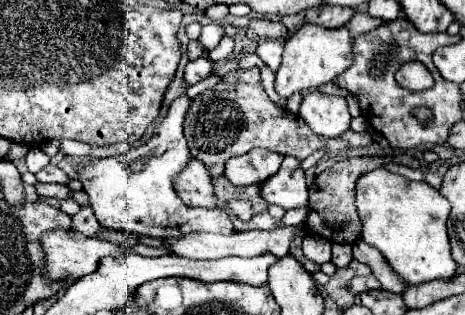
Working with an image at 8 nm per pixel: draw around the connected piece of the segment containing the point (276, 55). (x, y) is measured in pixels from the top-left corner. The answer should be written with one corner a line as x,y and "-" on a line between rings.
268,40
268,42
260,42
260,46
256,48
256,54
262,58
262,62
272,70
276,72
280,68
280,62
282,62
282,44
280,42
274,42
274,40

